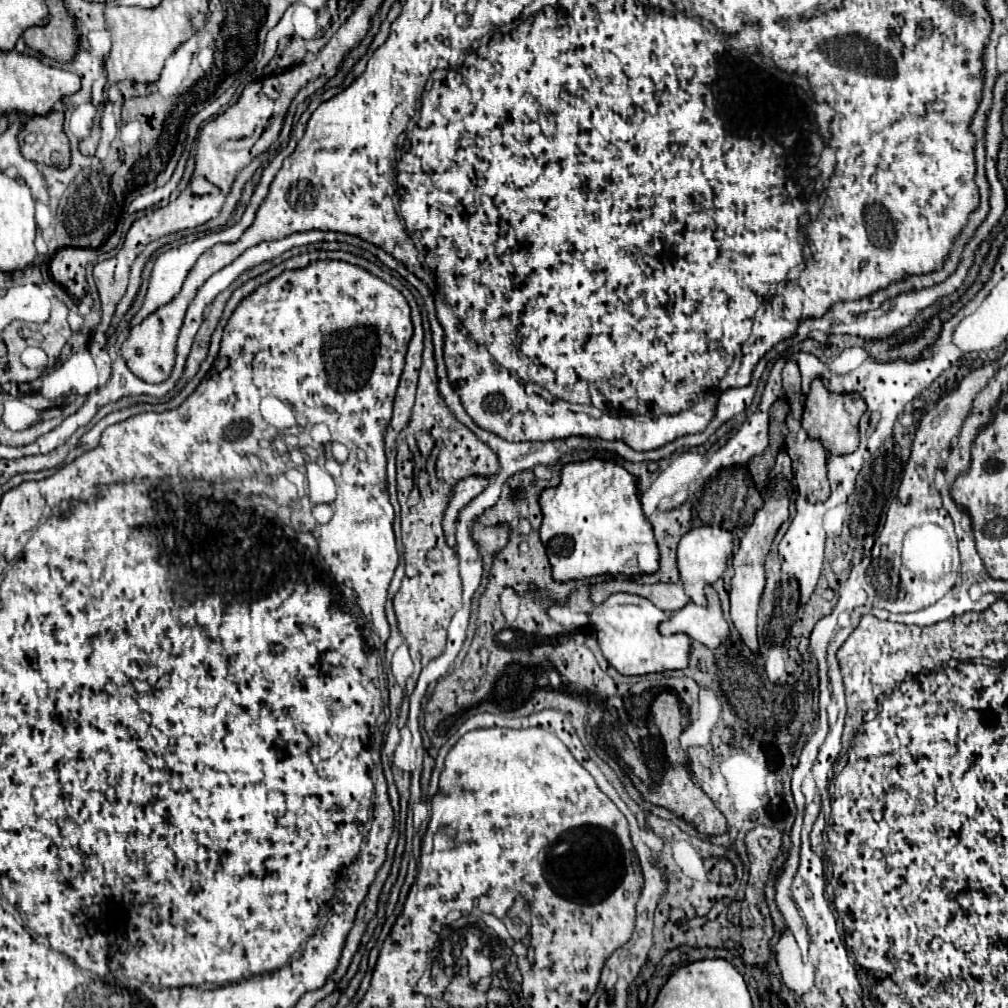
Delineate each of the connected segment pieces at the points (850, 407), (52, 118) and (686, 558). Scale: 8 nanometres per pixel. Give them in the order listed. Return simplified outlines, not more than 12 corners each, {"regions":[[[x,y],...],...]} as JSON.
{"regions":[[[811,382],[803,428],[829,454],[859,446],[859,394]],[[63,112],[33,116],[19,132],[27,160],[69,166]],[[689,530],[677,550],[685,594],[705,606],[705,584],[727,568],[731,532]]]}

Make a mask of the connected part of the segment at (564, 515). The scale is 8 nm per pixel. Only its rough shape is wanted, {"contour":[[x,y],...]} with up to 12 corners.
{"contour":[[615,460],[561,468],[539,496],[559,582],[653,574],[637,478]]}

